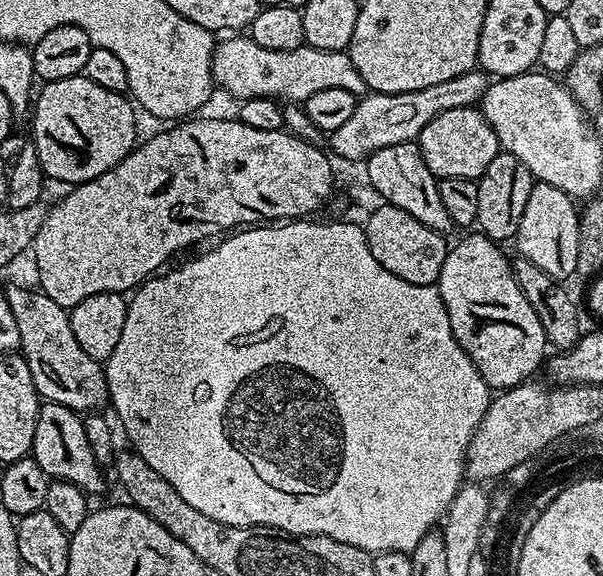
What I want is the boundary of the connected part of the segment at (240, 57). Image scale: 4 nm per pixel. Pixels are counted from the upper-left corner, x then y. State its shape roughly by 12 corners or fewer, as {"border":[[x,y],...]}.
{"border":[[241,33],[213,48],[234,100],[301,105],[322,89],[366,94],[348,50],[263,49]]}

